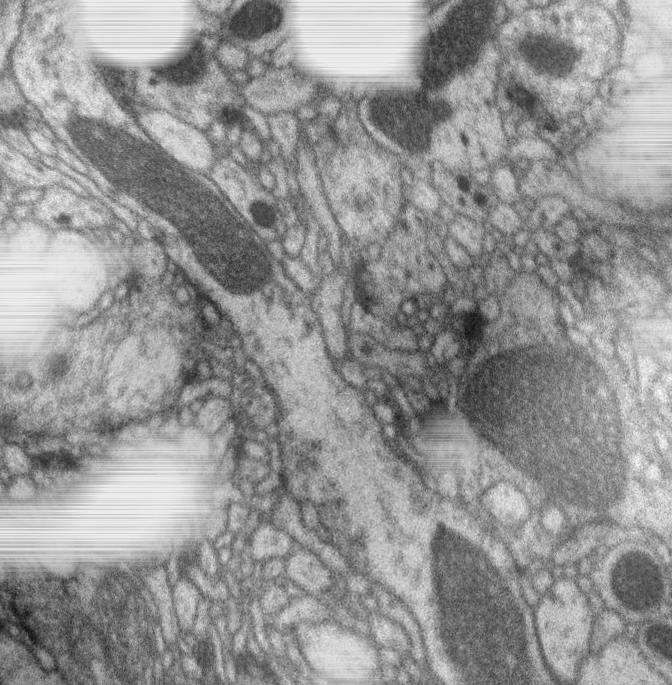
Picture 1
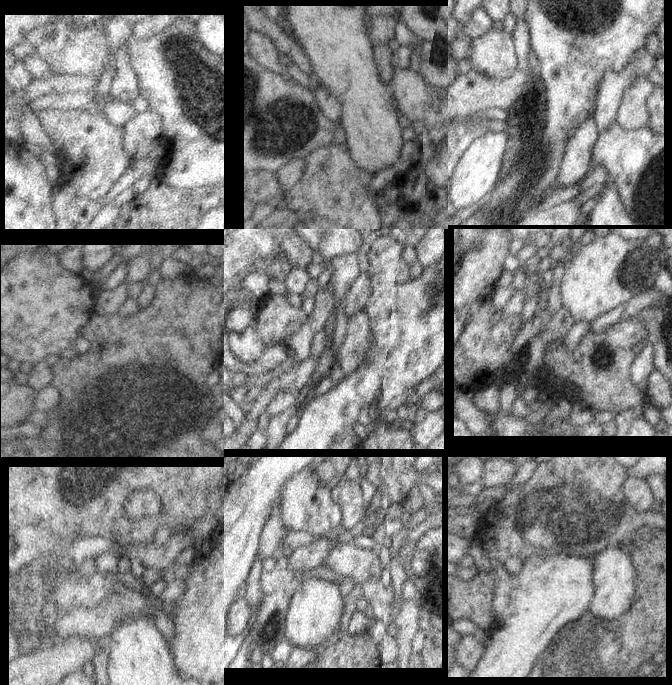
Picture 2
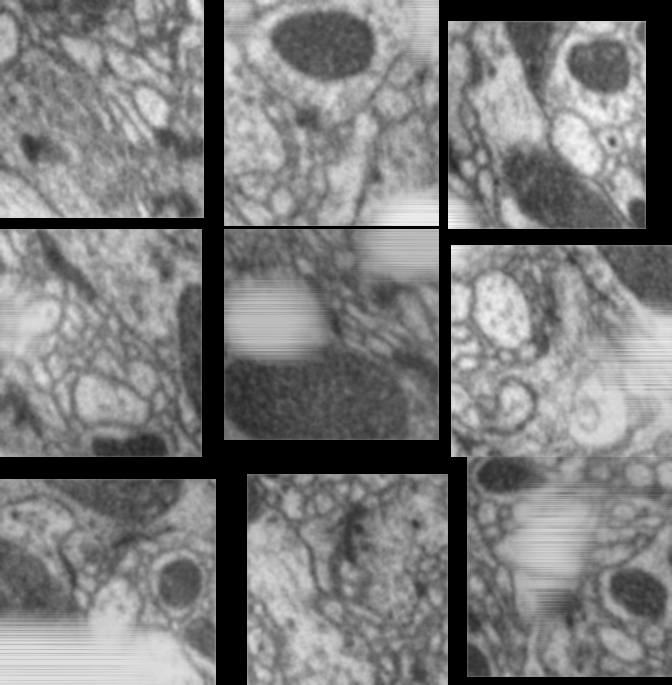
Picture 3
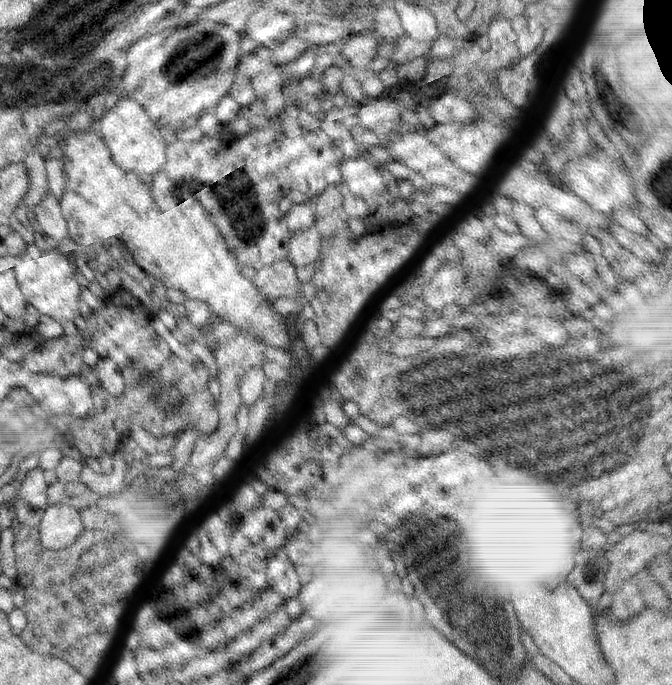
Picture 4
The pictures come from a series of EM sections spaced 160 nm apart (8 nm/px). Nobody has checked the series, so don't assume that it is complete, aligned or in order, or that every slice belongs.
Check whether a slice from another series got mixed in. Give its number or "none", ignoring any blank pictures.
none

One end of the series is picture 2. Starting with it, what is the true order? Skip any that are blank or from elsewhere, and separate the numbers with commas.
2, 1, 3, 4

